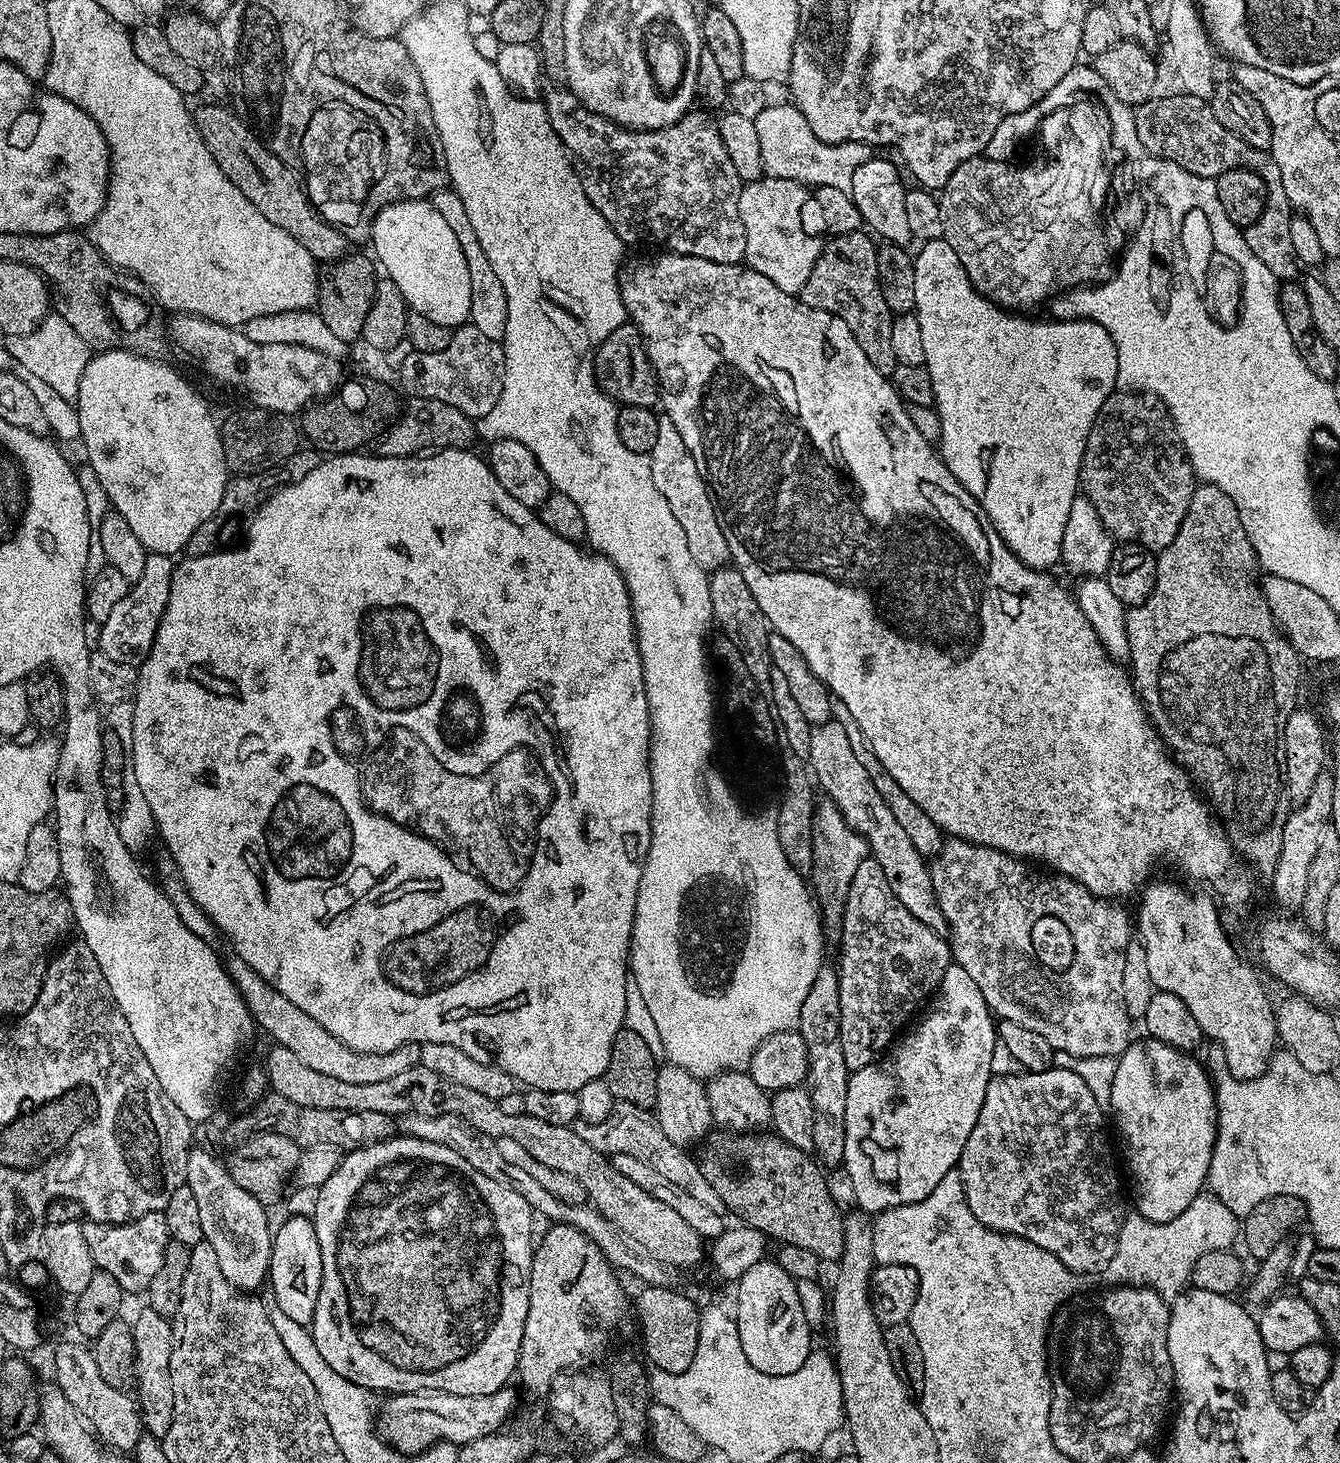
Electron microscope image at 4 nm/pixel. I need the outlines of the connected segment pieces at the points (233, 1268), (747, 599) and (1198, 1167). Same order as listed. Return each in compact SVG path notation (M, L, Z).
M204 1146L192 1147L186 1162L186 1182L190 1190L194 1190L194 1199L198 1202L204 1240L214 1246L214 1254L218 1254L218 1266L222 1266L226 1282L241 1290L256 1290L252 1288L268 1280L273 1225L268 1225L265 1205L230 1178L228 1165L223 1159L215 1160L207 1151L211 1152Z
M725 566L716 569L709 575L708 585L710 586L710 606L715 627L720 627L719 631L723 636L730 638L730 642L738 646L738 654L742 654L742 662L746 662L746 670L750 670L750 678L754 678L758 690L765 694L771 693L770 674L773 666L770 658L770 638L773 633L769 629L766 614L762 614L762 606L758 606L754 594L750 594L750 586L746 586L746 578L742 578L742 574L735 566Z
M1133 1039L1117 1059L1109 1109L1124 1139L1128 1168L1140 1187L1135 1211L1142 1218L1161 1224L1178 1218L1178 1214L1205 1191L1216 1141L1216 1089L1209 1069L1204 1069L1195 1055L1179 1052L1174 1046L1166 1046L1166 1042L1143 1039Z

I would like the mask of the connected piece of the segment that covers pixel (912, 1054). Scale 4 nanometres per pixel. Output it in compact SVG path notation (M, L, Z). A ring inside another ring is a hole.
M955 962L949 964L927 1008L928 1013L921 1015L880 1059L848 1077L842 1172L852 1183L852 1192L861 1204L857 1205L868 1214L922 1202L959 1165L966 1138L970 1138L970 1130L978 1122L986 1086L993 1077L990 1054L994 1054L998 1042L998 1024L974 978Z

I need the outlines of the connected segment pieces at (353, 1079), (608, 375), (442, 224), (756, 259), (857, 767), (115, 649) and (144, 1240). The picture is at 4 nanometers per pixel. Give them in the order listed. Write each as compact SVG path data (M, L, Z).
M232 954L226 960L228 977L232 979L240 996L243 997L251 1013L255 1025L260 1027L270 1036L273 1036L275 1043L281 1048L291 1050L297 1058L310 1070L318 1070L321 1074L327 1074L330 1078L339 1078L342 1082L352 1084L372 1084L383 1082L386 1079L394 1078L397 1074L403 1074L405 1070L417 1067L420 1064L420 1045L403 1044L398 1050L390 1050L382 1054L370 1054L359 1052L326 1030L326 1026L318 1026L310 1014L298 1010L290 998L282 998L278 990L269 986L254 969L248 965L248 961L242 957Z
M626 322L618 326L610 338L596 347L594 367L596 383L617 405L655 409L660 404L660 385L656 382L656 372L648 361L644 335L636 329L635 324Z
M398 200L387 204L372 223L370 244L380 255L378 264L383 275L402 290L402 298L411 311L453 330L469 323L470 270L466 270L466 254L462 254L462 246L458 246L458 238L446 218L431 202Z
M764 176L759 180L749 180L741 187L738 198L738 214L746 230L746 254L743 263L758 270L765 278L770 278L778 290L798 294L818 262L822 240L811 236L802 226L802 206L808 192L805 185L797 180Z
M835 722L815 725L810 734L810 754L806 761L815 783L821 789L825 788L827 799L838 806L838 810L846 818L846 822L858 835L864 837L868 844L868 851L871 859L874 859L882 866L882 872L886 874L886 882L890 882L890 890L930 930L938 935L947 937L949 935L948 923L940 912L940 907L934 894L932 885L932 873L925 857L914 850L914 842L902 831L902 825L890 814L890 806L878 794L878 786L866 774L866 766L858 762L858 754L850 750L850 738L846 738L846 730Z
M147 553L142 576L129 585L128 592L113 607L113 611L106 622L100 625L98 632L98 650L114 662L138 666L143 663L152 649L154 638L157 636L158 626L161 624L162 614L170 596L170 582L173 581L175 568L173 557Z
M151 1212L129 1224L103 1224L100 1220L88 1220L84 1224L86 1244L99 1271L110 1274L125 1293L147 1293L154 1274L162 1267L162 1254L170 1239L163 1212Z

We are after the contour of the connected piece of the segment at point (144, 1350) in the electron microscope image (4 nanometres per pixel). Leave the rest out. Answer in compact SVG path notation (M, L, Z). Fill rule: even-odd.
M144 1306L141 1307L142 1310L137 1314L136 1320L131 1321L132 1333L134 1334L134 1350L136 1351L136 1383L134 1385L135 1391L140 1391L140 1396L138 1395L138 1407L140 1409L140 1416L142 1419L143 1427L145 1431L153 1435L154 1438L163 1441L166 1430L170 1430L170 1422L174 1418L174 1382L170 1382L170 1354L172 1353L172 1343L174 1342L174 1334L172 1333L172 1321L167 1316L158 1314L154 1309Z

